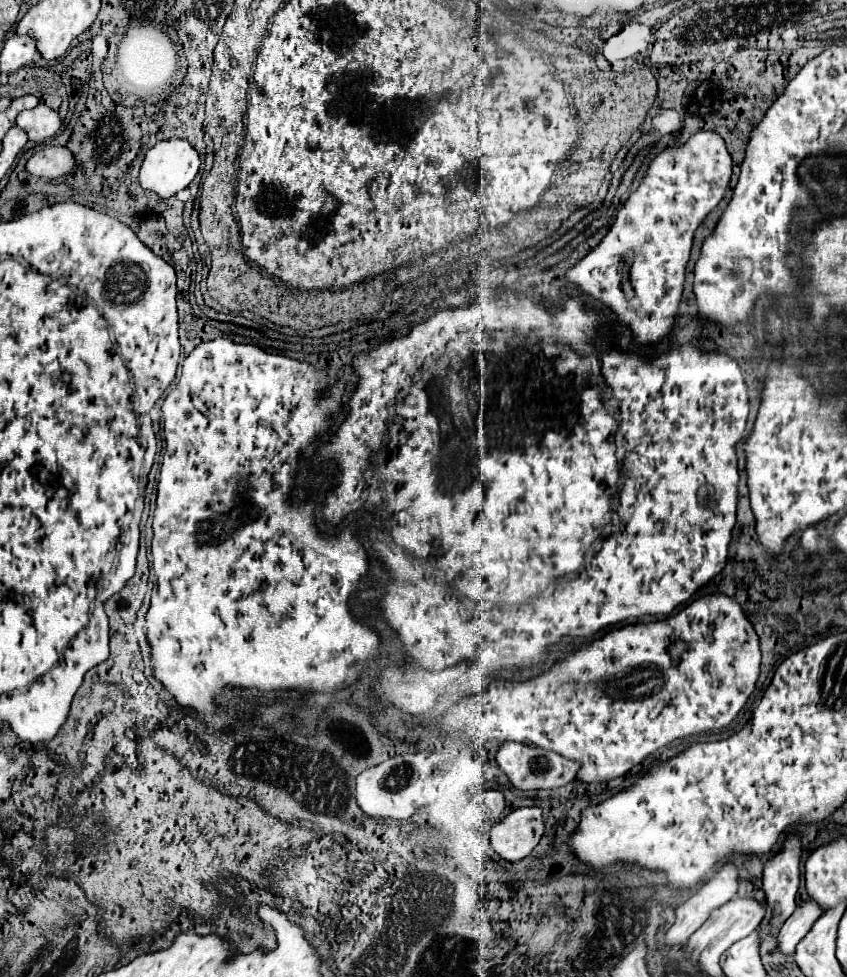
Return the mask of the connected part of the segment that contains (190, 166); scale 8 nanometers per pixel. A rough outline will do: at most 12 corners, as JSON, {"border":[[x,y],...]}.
{"border":[[185,139],[157,141],[139,185],[163,199],[189,187],[201,159]]}

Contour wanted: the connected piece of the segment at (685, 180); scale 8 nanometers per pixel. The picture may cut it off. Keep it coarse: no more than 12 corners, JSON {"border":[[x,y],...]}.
{"border":[[725,141],[651,161],[567,283],[639,343],[669,333],[693,233],[723,199]]}

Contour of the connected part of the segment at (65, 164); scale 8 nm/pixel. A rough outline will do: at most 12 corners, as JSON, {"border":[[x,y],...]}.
{"border":[[45,147],[25,169],[35,177],[57,179],[71,173],[75,157],[67,147]]}

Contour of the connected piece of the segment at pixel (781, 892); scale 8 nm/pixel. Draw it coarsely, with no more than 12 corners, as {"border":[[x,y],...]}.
{"border":[[787,833],[763,867],[777,931],[797,907],[801,835]]}

